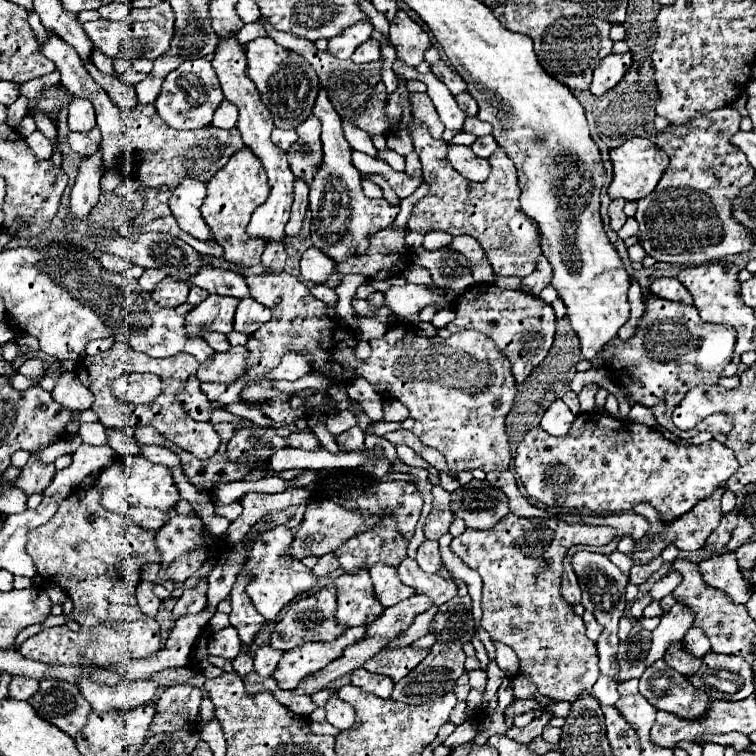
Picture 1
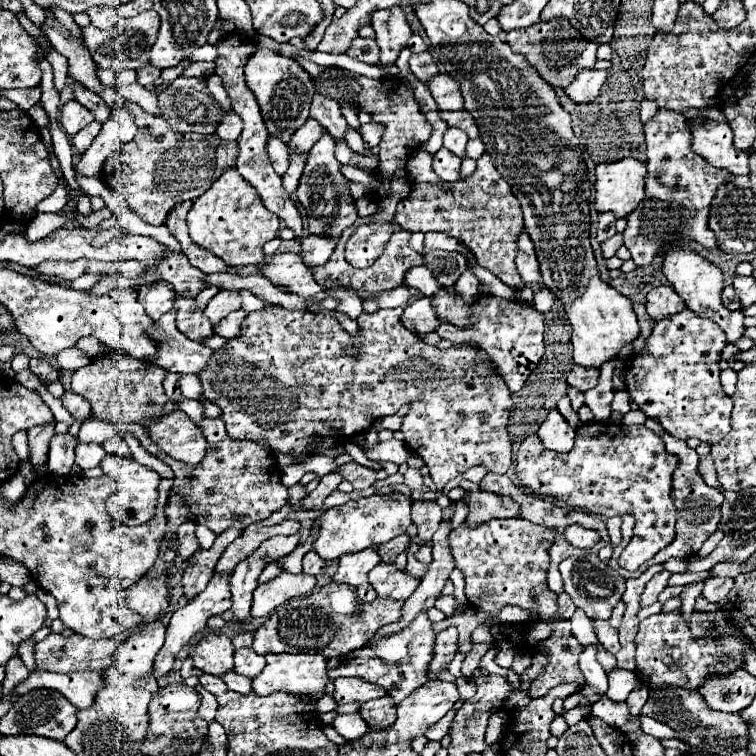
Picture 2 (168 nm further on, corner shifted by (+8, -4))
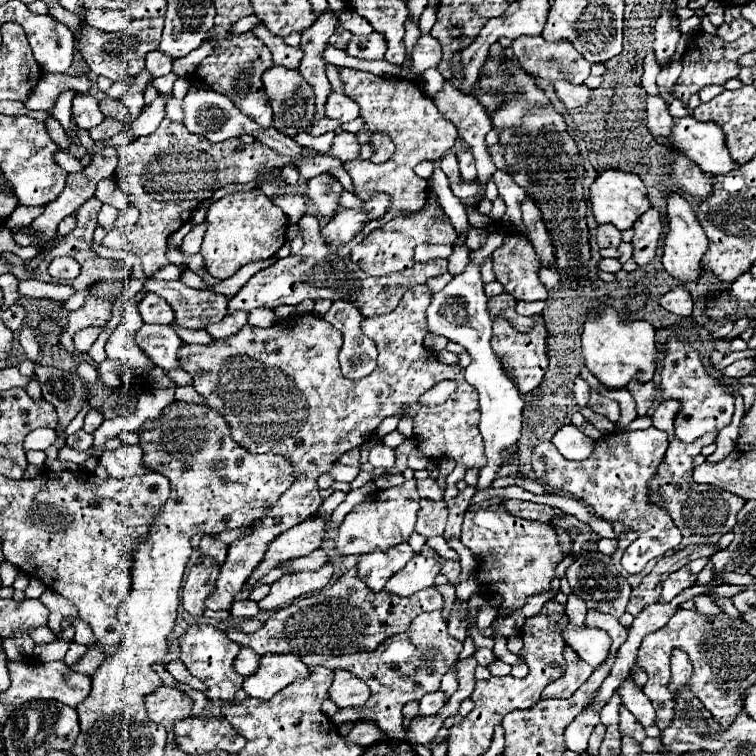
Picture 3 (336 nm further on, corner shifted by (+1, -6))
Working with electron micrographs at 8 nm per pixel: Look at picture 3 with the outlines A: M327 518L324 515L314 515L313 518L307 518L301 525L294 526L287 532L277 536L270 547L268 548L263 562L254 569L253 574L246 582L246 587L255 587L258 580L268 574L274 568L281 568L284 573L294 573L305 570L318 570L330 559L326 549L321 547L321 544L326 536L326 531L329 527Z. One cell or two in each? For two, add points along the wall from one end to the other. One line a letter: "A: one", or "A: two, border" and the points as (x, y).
A: two, border (320, 547), (305, 555), (281, 561), (276, 566)

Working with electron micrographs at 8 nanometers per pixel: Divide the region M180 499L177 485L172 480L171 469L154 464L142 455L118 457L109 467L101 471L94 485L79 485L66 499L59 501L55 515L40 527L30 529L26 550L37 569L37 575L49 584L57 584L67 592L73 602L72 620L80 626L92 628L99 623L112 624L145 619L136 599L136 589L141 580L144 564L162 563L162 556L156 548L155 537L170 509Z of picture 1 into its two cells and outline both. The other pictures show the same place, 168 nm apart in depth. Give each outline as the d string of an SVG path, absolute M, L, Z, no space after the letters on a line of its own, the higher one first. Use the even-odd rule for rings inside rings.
M142 455L118 457L109 467L101 471L94 487L100 491L100 502L103 508L122 516L127 516L146 531L157 533L163 527L170 509L180 499L177 485L172 480L171 469L162 464L154 464Z
M79 485L66 499L59 501L55 515L40 527L30 529L27 535L26 550L37 569L37 575L46 579L49 584L57 584L67 592L73 602L72 620L80 626L92 628L99 623L112 624L145 619L136 599L136 589L141 580L141 569L144 564L162 563L162 556L156 548L156 533L140 528L133 520L106 510L101 506L100 491L90 485Z

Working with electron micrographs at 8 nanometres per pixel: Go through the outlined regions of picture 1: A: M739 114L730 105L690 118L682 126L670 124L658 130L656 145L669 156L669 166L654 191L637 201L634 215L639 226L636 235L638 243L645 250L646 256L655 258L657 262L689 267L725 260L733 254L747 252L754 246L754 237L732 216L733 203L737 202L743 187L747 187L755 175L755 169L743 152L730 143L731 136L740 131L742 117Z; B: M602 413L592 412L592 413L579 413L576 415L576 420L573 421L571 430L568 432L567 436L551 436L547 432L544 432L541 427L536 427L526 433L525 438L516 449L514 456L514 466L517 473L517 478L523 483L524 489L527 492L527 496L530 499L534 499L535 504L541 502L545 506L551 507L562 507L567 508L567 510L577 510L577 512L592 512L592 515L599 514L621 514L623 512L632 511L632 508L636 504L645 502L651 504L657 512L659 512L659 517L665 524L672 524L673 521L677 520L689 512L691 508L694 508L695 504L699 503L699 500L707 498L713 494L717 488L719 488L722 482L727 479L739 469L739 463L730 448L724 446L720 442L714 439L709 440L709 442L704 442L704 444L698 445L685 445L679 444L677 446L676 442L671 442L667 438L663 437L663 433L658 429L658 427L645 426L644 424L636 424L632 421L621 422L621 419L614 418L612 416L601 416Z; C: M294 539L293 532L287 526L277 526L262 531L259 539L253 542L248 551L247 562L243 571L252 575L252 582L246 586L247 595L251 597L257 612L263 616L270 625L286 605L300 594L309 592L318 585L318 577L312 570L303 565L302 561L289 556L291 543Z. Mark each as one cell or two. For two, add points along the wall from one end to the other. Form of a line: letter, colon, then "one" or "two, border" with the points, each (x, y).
A: one
B: one
C: one

